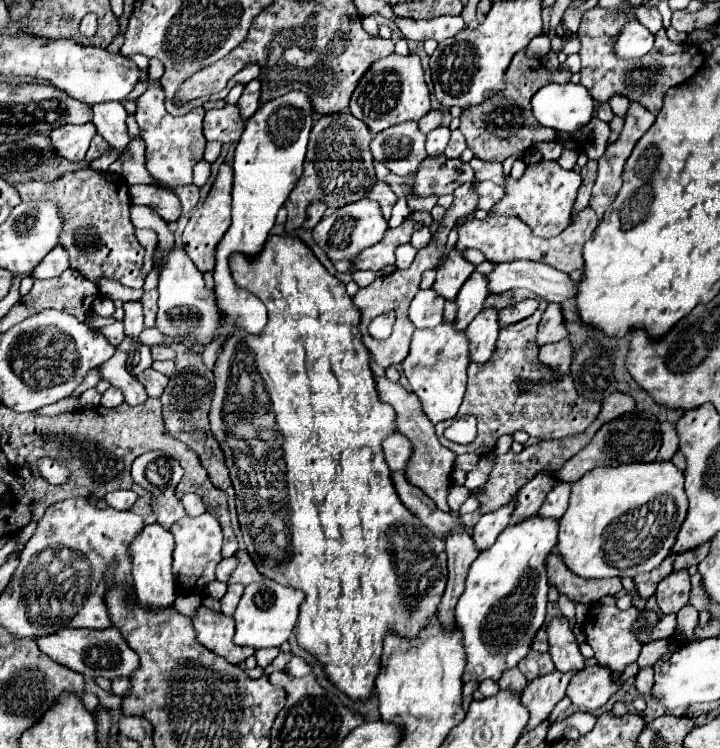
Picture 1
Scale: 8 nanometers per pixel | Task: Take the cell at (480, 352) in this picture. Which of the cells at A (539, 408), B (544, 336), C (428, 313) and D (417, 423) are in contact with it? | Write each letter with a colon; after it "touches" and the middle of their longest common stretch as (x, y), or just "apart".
A: touches (492, 352)
B: apart
C: apart
D: apart

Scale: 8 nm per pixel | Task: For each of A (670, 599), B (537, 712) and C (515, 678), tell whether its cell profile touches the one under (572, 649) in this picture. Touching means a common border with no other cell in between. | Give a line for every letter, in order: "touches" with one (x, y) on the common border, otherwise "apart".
A: apart
B: touches (563, 671)
C: apart

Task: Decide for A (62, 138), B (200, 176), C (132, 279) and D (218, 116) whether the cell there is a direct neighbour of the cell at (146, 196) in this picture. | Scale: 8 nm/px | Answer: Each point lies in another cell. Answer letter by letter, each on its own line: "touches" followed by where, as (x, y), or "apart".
A: apart
B: apart
C: touches (128, 195)
D: apart

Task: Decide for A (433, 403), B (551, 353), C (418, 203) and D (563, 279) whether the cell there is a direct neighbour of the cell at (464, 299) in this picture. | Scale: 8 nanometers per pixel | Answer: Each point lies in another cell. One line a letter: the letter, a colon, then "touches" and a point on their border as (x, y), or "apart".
A: touches (456, 327)
B: apart
C: apart
D: touches (487, 284)

